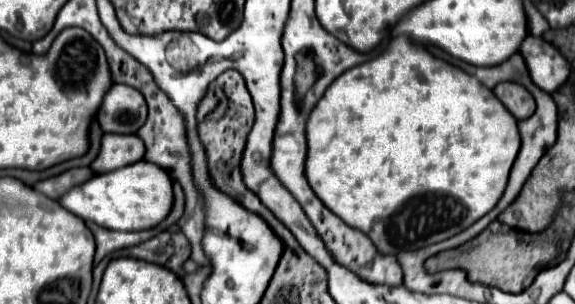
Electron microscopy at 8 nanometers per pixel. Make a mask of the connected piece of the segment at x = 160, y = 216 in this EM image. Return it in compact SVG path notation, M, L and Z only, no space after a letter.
M137 161L133 165L95 175L87 183L71 189L61 199L61 205L85 221L93 221L115 231L143 231L159 225L173 207L173 183L167 171L155 163Z

